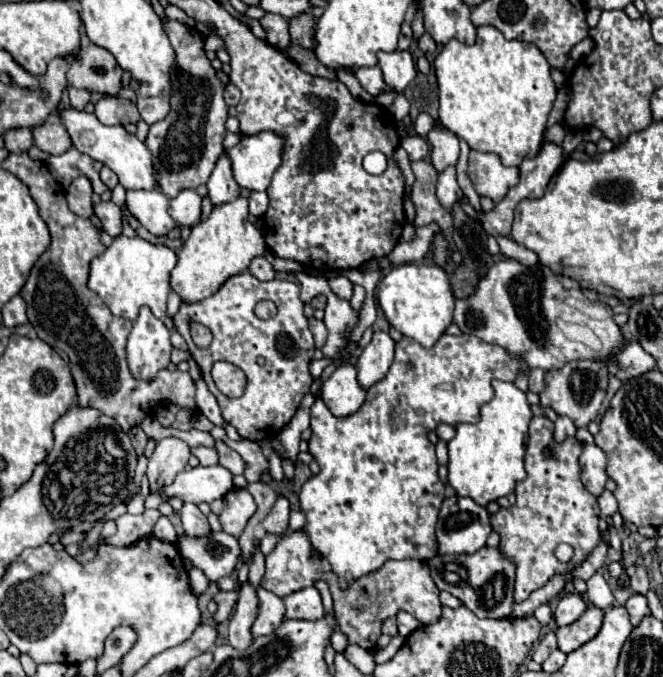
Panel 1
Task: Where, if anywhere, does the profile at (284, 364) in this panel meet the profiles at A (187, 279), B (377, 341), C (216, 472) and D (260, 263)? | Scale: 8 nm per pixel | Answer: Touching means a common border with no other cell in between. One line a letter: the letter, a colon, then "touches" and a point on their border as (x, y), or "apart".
A: touches (214, 291)
B: apart
C: apart
D: touches (257, 277)

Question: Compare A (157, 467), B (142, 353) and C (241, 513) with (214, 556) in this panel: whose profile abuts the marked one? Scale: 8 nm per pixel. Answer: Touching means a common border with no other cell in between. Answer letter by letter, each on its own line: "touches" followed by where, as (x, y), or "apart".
A: apart
B: apart
C: touches (230, 534)

